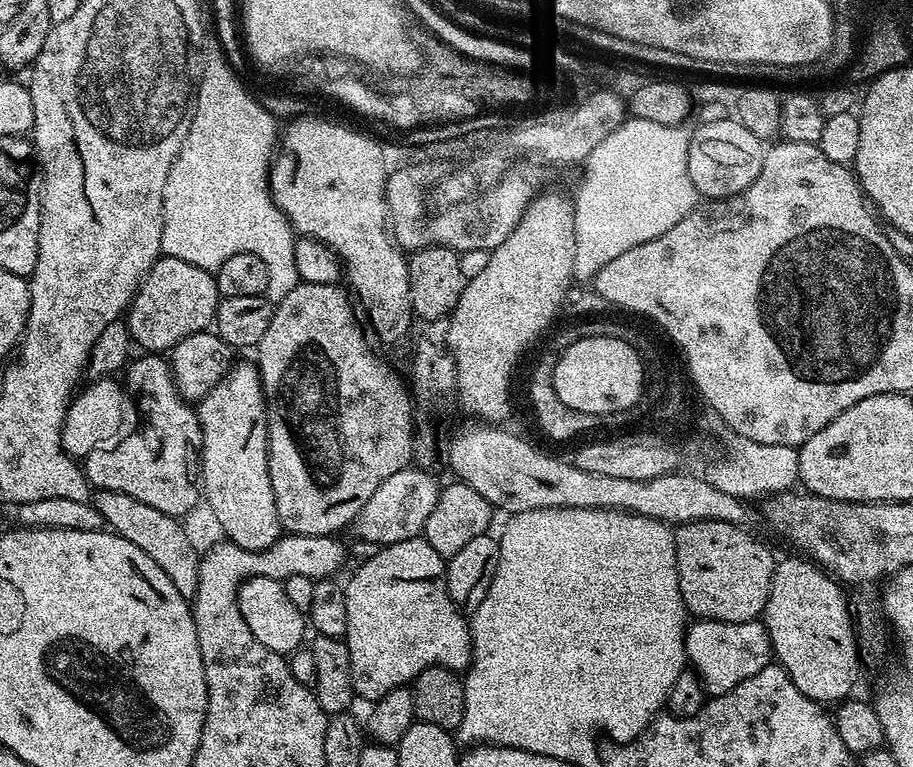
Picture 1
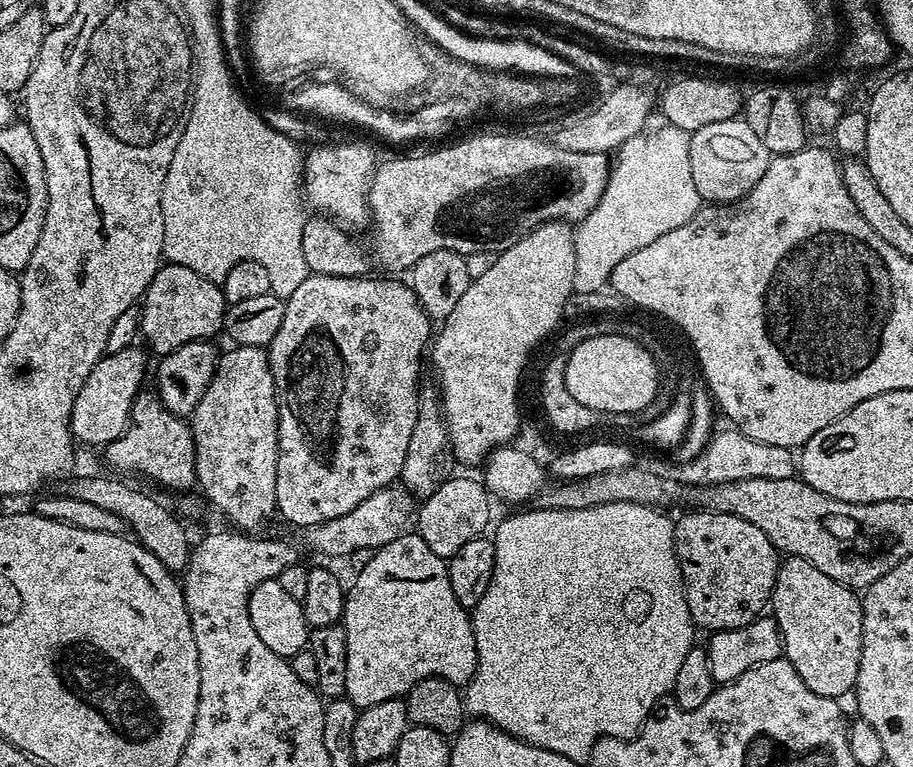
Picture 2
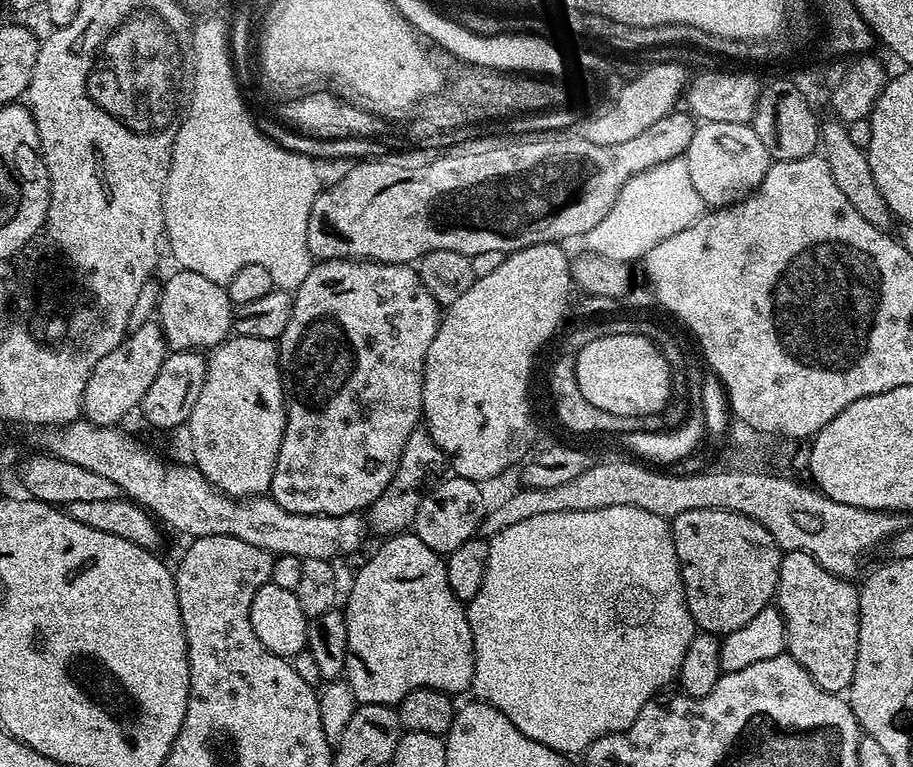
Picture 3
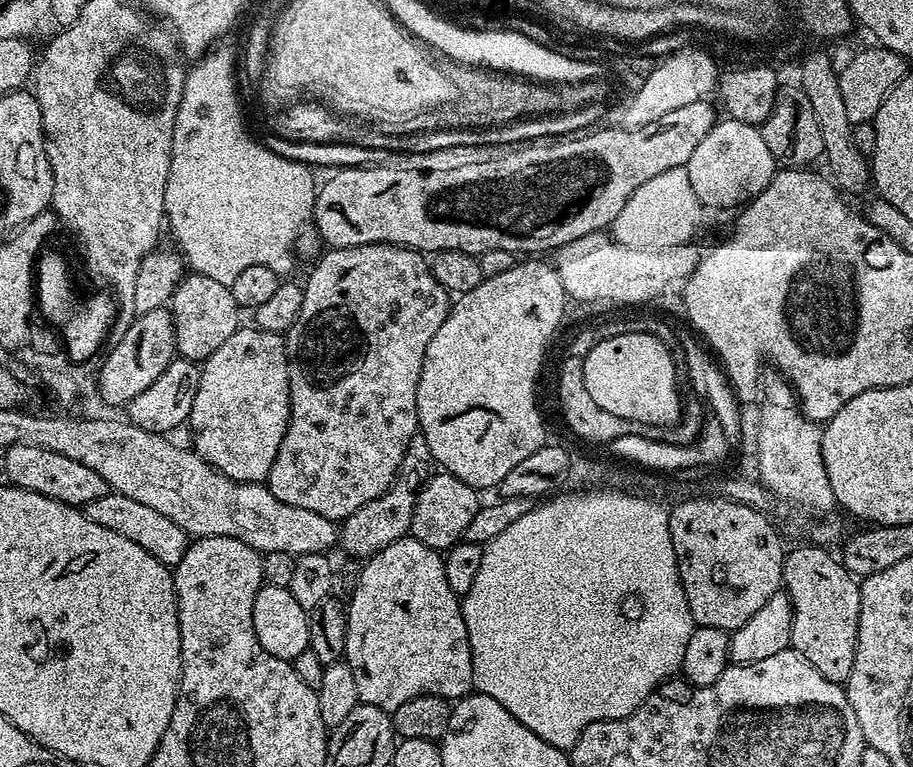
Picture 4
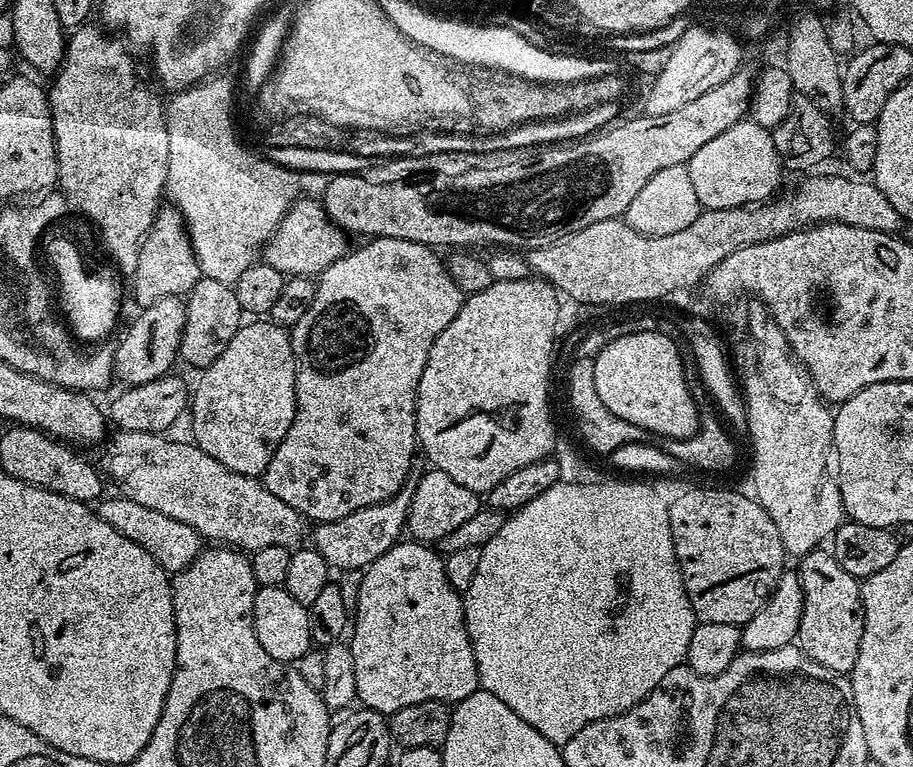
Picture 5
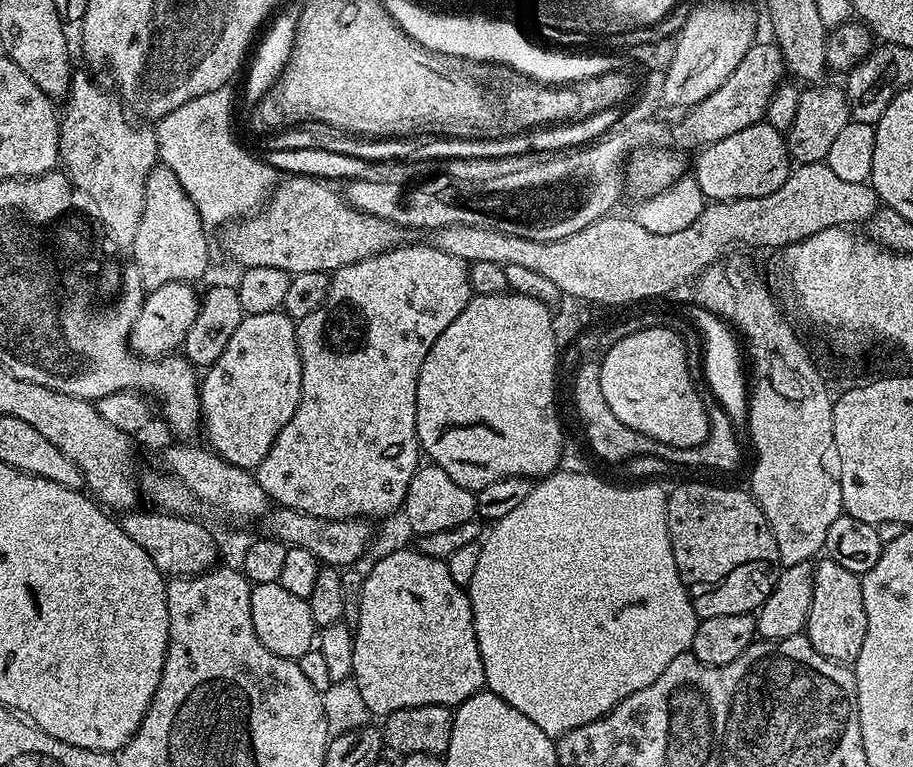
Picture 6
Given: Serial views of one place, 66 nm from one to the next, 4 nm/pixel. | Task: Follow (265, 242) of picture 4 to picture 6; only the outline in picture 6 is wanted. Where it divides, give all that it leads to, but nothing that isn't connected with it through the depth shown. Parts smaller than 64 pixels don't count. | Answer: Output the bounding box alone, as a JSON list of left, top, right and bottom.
[155,87,278,229]

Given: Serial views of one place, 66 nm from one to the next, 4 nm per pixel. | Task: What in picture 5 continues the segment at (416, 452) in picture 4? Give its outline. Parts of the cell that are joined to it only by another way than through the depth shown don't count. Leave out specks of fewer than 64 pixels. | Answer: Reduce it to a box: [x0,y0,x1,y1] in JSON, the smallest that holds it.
[310,478,416,572]

